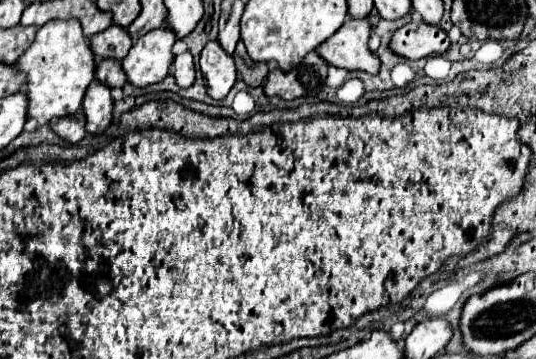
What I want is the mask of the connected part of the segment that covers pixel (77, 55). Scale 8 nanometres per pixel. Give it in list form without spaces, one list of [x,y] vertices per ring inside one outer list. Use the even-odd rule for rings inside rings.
[[[53,19],[39,27],[31,47],[17,59],[17,67],[29,75],[23,89],[29,95],[27,113],[37,119],[37,125],[79,111],[81,95],[85,95],[85,87],[95,79],[95,55],[77,19]]]

